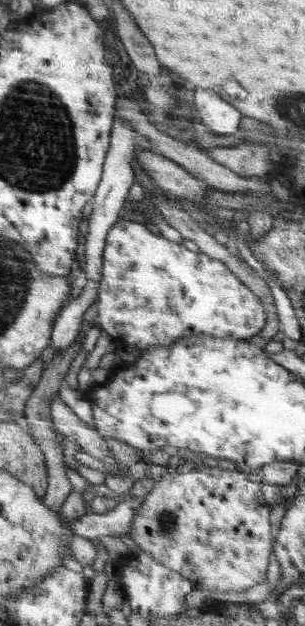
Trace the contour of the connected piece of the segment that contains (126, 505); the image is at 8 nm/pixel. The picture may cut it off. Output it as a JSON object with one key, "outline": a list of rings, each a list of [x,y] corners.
{"outline":[[[132,497],[120,502],[105,514],[88,512],[85,516],[71,521],[77,536],[91,540],[109,535],[125,535],[132,525],[135,513],[142,507],[144,497]]]}

